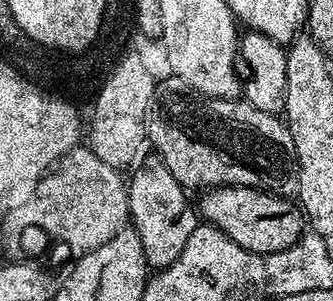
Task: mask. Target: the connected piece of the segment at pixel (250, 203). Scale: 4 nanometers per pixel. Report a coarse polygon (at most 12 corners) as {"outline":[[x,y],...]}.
{"outline":[[215,186],[200,217],[239,248],[283,252],[307,226],[265,188]]}

